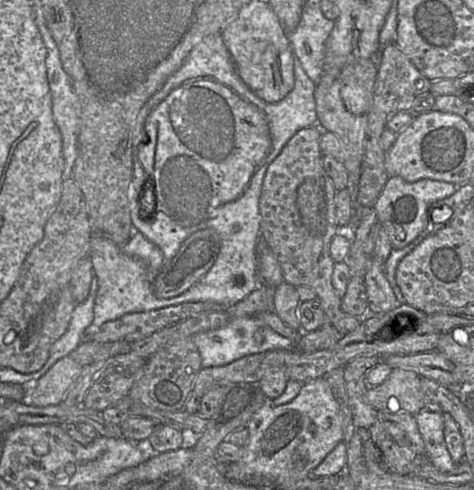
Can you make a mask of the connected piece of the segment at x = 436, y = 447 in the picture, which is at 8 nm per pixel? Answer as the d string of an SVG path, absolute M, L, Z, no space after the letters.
M427 408L415 415L425 445L426 455L432 464L443 473L451 473L458 465L452 460L444 439L443 413Z

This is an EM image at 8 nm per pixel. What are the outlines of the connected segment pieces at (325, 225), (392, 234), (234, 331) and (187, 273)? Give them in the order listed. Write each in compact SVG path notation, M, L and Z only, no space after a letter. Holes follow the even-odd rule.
M319 126L299 130L268 167L260 195L260 227L263 240L272 250L281 266L284 280L295 287L307 286L313 289L330 323L339 332L346 335L359 327L360 318L343 310L342 298L336 294L332 284L335 262L330 256L330 243L340 231L340 227L336 223L335 195L337 191L322 163L321 133L322 130Z
M389 176L374 203L378 222L386 229L392 247L401 249L411 243L426 227L432 204L452 195L457 186L450 182L420 179L407 182L399 176Z
M259 284L244 300L226 309L229 322L226 326L193 335L192 341L197 346L203 368L224 366L242 357L265 353L273 350L295 350L294 343L287 337L273 330L259 317L262 312L275 312L275 288ZM255 331L262 331L264 340L258 344L254 339Z
M205 228L192 233L182 243L178 253L171 260L165 260L154 278L154 293L158 298L168 299L183 294L196 284L215 263L221 246L219 233L213 228Z

